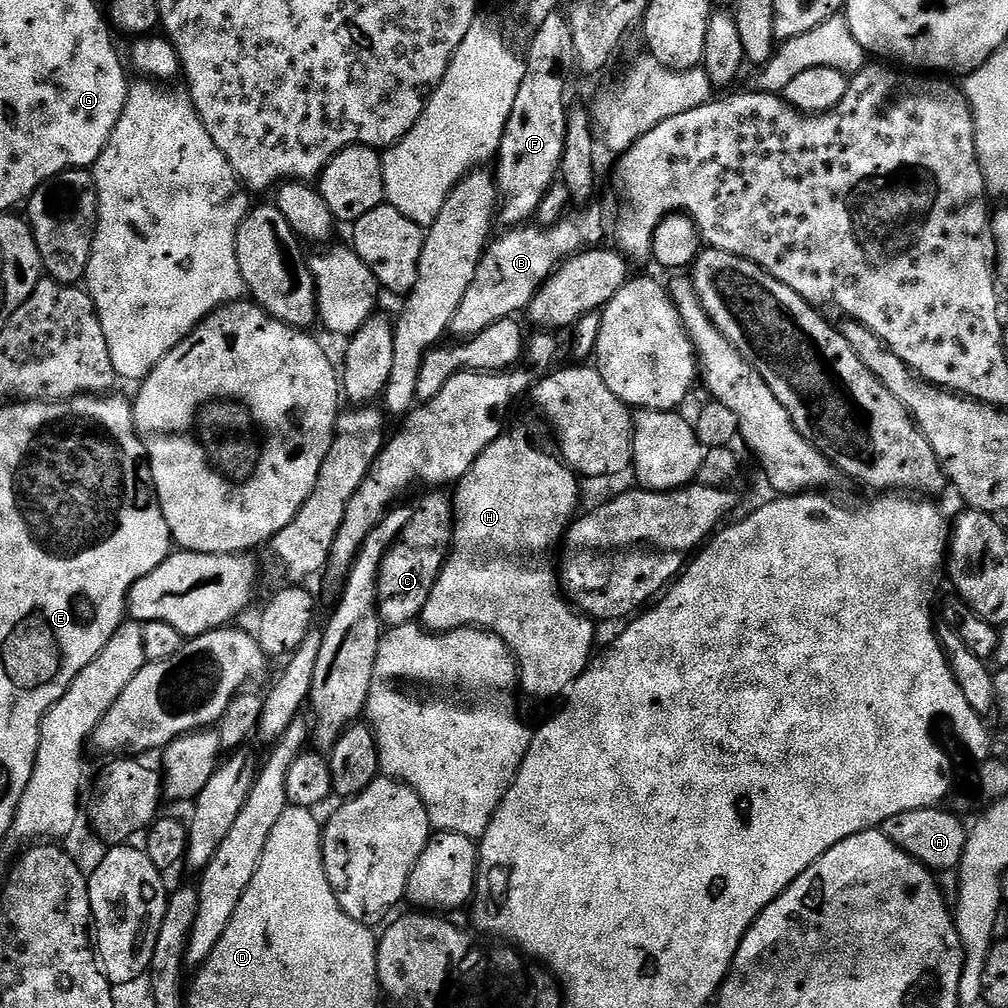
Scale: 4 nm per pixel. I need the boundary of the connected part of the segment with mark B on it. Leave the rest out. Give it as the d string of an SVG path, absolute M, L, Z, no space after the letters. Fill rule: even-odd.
M592 207L576 210L580 212L569 211L559 222L547 225L547 227L512 226L505 231L508 232L505 236L498 237L499 235L497 235L484 249L484 256L474 274L474 282L470 282L470 290L466 290L466 298L462 298L462 306L458 306L458 314L454 314L450 329L451 335L460 336L456 338L471 338L477 336L482 330L486 330L486 326L490 326L494 322L507 320L523 313L534 298L536 291L547 282L560 261L585 251L589 246L599 245L603 241L600 239L604 236L604 212L600 208Z

